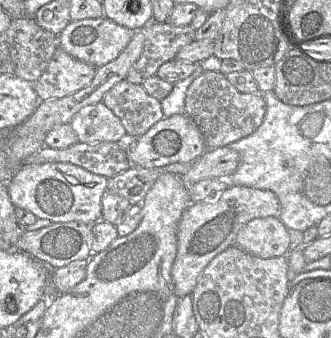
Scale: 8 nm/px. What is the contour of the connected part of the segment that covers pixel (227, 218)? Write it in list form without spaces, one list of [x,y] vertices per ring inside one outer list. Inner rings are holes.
[[[229,185],[218,195],[191,203],[183,212],[177,229],[177,253],[171,269],[174,293],[178,298],[191,295],[207,264],[219,253],[235,245],[238,231],[255,218],[277,217],[280,201],[270,190]]]

